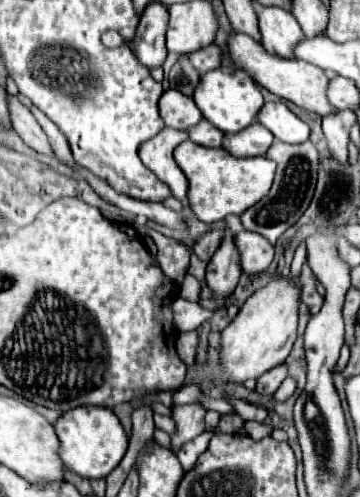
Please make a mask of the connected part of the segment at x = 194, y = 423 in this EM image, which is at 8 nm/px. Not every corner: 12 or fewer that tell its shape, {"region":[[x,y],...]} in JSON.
{"region":[[200,402],[174,406],[172,450],[204,432]]}

